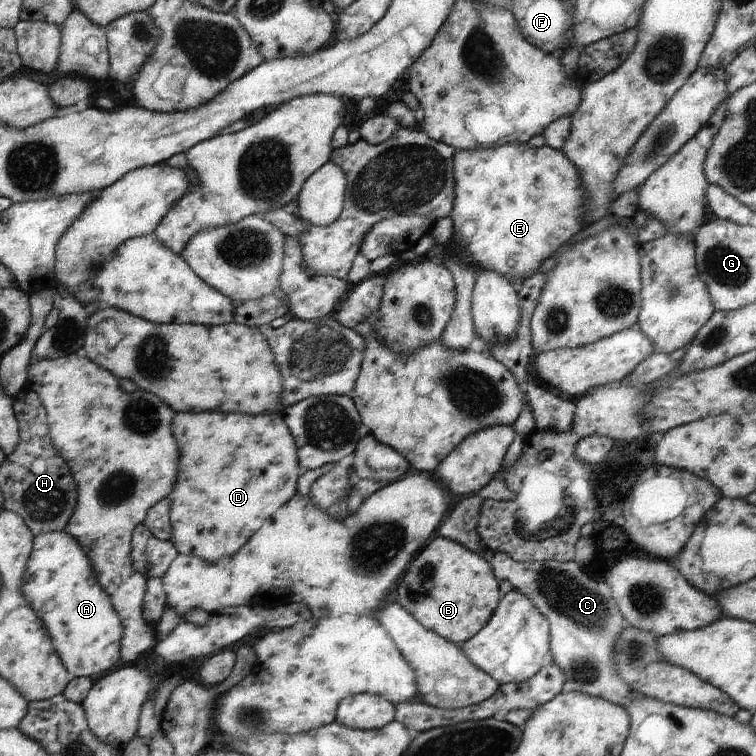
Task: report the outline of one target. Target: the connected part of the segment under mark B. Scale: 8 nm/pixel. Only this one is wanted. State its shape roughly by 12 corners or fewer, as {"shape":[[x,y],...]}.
{"shape":[[456,541],[424,545],[396,601],[460,646],[501,599],[486,560]]}

